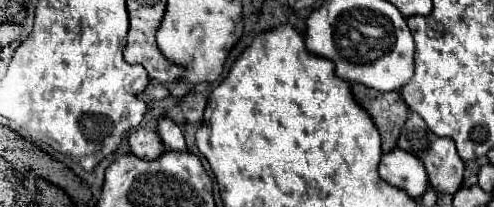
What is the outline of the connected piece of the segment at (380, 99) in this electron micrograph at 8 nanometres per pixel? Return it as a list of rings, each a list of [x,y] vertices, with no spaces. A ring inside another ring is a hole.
[[[352,85],[352,93],[356,101],[370,113],[380,135],[382,135],[382,151],[388,153],[396,147],[400,131],[408,119],[408,107],[398,91],[380,93],[364,85]]]

